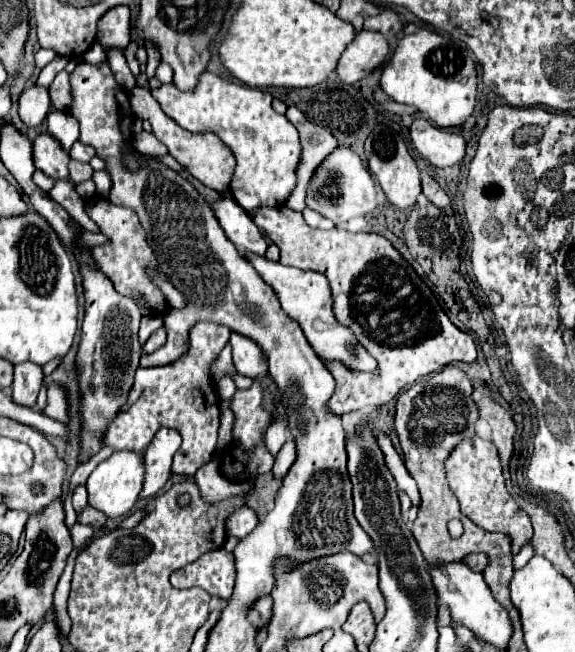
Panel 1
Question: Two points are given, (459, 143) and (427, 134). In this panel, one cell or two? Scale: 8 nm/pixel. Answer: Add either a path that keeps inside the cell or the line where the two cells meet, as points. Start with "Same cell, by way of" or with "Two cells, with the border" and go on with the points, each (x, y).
Same cell, by way of (451, 151)

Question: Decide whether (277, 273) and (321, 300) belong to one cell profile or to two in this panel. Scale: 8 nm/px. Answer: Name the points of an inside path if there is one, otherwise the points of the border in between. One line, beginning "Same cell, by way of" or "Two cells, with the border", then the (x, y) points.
Same cell, by way of (299, 291)

